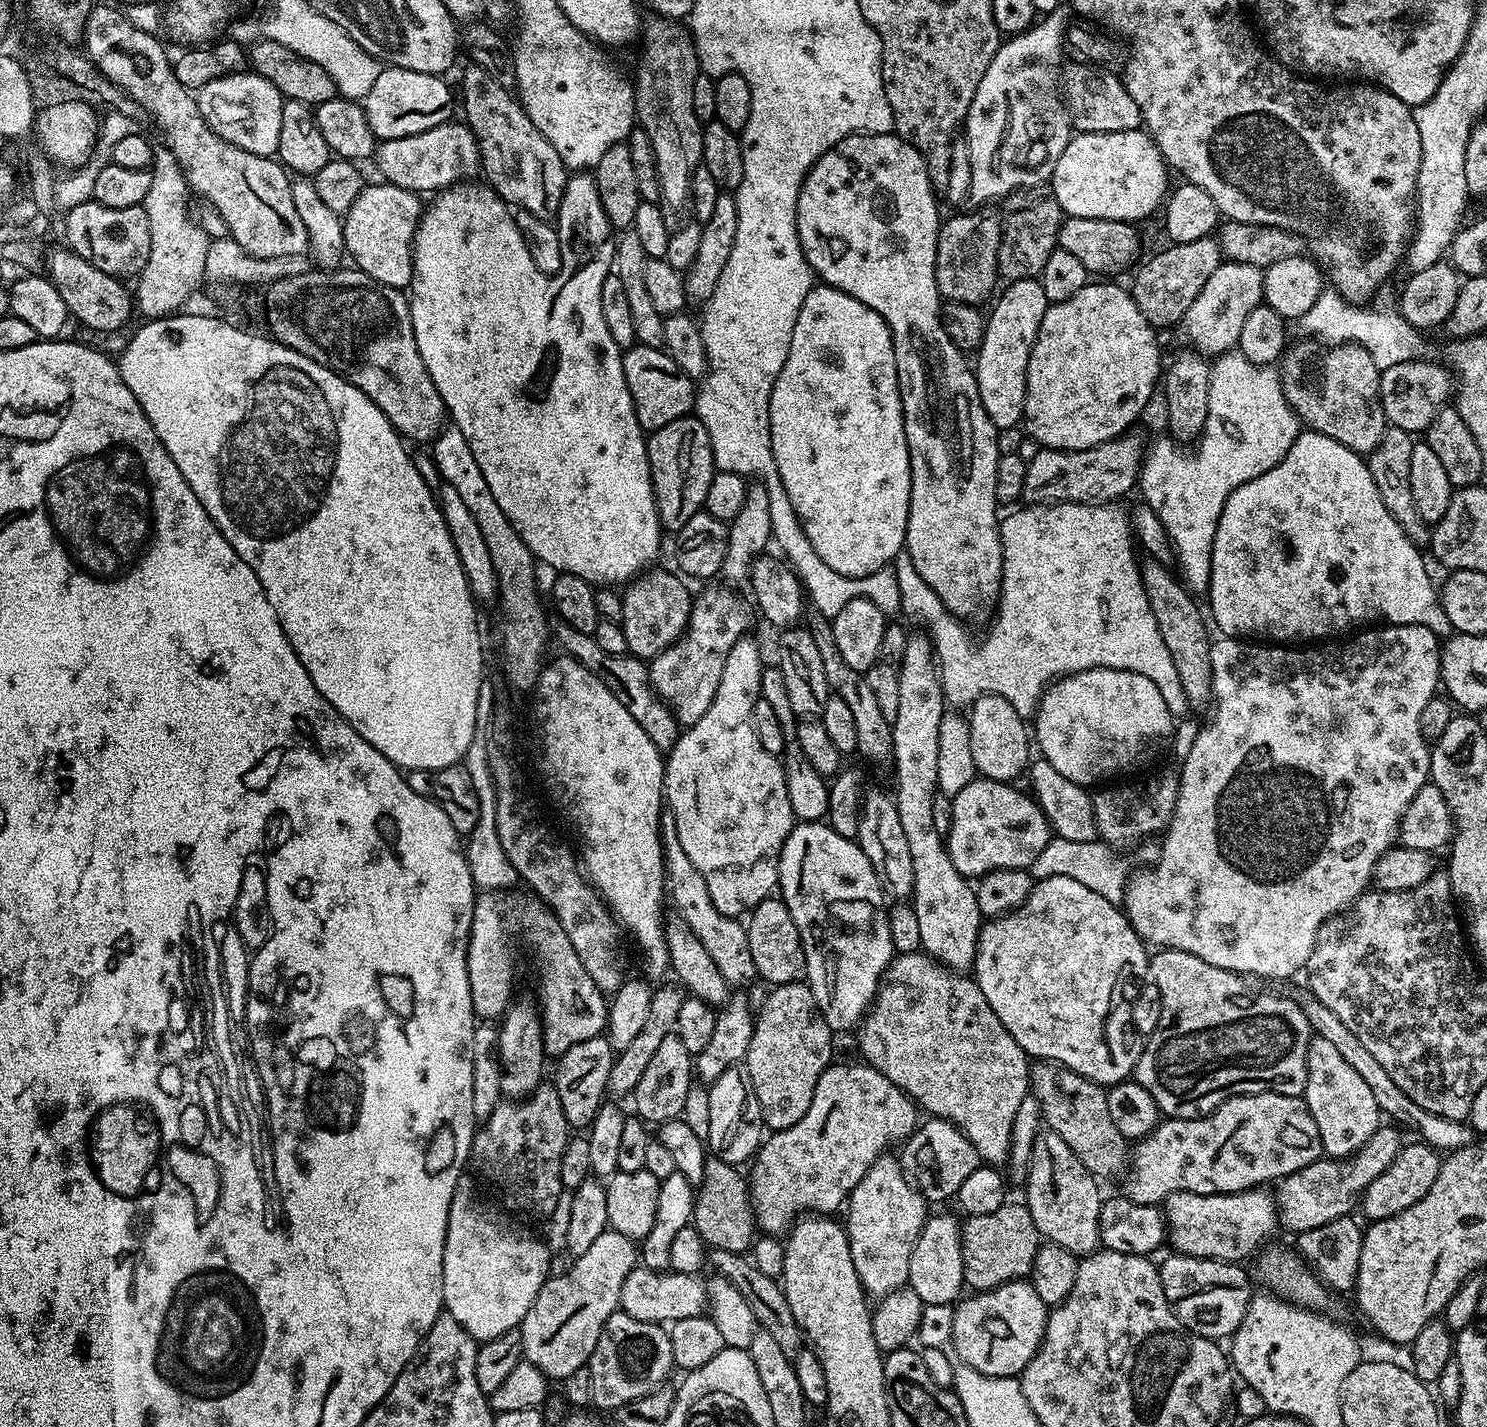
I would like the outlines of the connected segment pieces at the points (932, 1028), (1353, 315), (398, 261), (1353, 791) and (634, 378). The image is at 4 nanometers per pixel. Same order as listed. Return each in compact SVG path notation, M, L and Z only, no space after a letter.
M923 950L899 953L889 964L859 1032L860 1048L867 1063L886 1074L894 1086L916 1101L923 1111L925 1108L929 1117L948 1120L962 1130L985 1165L1007 1165L1014 1114L1018 1114L1022 1098L1030 1095L1030 1057L1014 1042L1010 1030L1002 1026L971 975L944 967Z
M1326 290L1318 298L1318 302L1314 302L1314 306L1310 306L1310 310L1306 310L1306 314L1300 317L1298 327L1304 331L1303 335L1305 337L1315 338L1329 346L1334 344L1357 344L1362 346L1370 354L1370 358L1374 358L1374 366L1378 366L1381 370L1398 366L1399 363L1419 360L1425 355L1423 353L1425 333L1421 329L1415 328L1415 326L1406 322L1404 317L1395 311L1392 311L1393 313L1379 312L1376 308L1366 307L1370 306L1361 306L1359 303L1348 300L1335 290Z
M387 182L369 183L354 206L343 213L344 247L357 260L359 271L385 286L404 290L411 285L414 241L422 217L421 197L415 192Z
M1417 624L1372 626L1357 632L1360 633L1345 644L1328 642L1323 646L1273 646L1244 638L1212 640L1212 717L1193 738L1184 756L1184 765L1178 768L1178 802L1172 821L1162 836L1160 863L1151 870L1144 870L1148 872L1140 872L1137 876L1135 873L1124 890L1122 911L1145 945L1157 944L1155 947L1160 950L1177 948L1202 958L1202 962L1210 962L1210 966L1249 977L1288 980L1295 972L1303 973L1307 969L1320 927L1369 891L1378 858L1397 843L1406 808L1418 790L1430 780L1432 754L1429 741L1425 740L1420 729L1420 719L1426 702L1437 695L1441 683L1442 644L1429 628Z
M642 343L632 347L636 348L624 352L624 373L640 425L649 433L654 433L693 411L698 388L693 377L686 375L682 366L678 366L678 362L674 362L672 355L664 348L651 348Z

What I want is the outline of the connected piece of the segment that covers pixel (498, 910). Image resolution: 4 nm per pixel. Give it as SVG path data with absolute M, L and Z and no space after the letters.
M485 891L477 895L472 938L468 941L468 973L474 1010L477 1017L488 1022L507 1013L508 1005L514 1000L516 947L521 940L536 955L536 964L540 967L538 1004L544 1021L544 1050L549 1057L559 1058L570 1046L578 1046L578 1042L586 1042L586 1038L594 1038L607 1029L609 1001L594 978L590 978L586 966L582 966L578 950L574 950L552 909L531 891L516 891Z

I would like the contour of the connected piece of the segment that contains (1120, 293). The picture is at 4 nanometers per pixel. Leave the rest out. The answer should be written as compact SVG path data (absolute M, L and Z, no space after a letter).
M1085 283L1070 298L1049 303L1042 326L1038 326L1038 338L1032 347L1026 372L1026 406L1022 424L1027 435L1040 443L1041 449L1077 452L1125 435L1151 402L1152 391L1155 388L1157 391L1162 376L1157 329L1142 314L1131 291L1116 284L1092 283Z

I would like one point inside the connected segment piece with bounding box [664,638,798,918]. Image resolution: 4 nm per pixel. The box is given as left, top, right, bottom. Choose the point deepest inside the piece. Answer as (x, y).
(729, 795)

